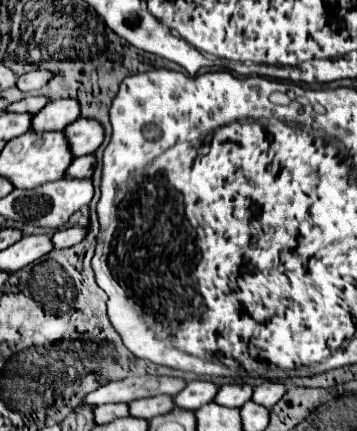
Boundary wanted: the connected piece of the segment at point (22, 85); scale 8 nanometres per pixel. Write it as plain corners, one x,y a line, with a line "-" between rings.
36,69
36,71
30,71
30,73
24,73
18,77
18,89
20,91
36,91
36,89
42,89
44,85
48,85
50,79
54,79
54,71
48,71
48,69

